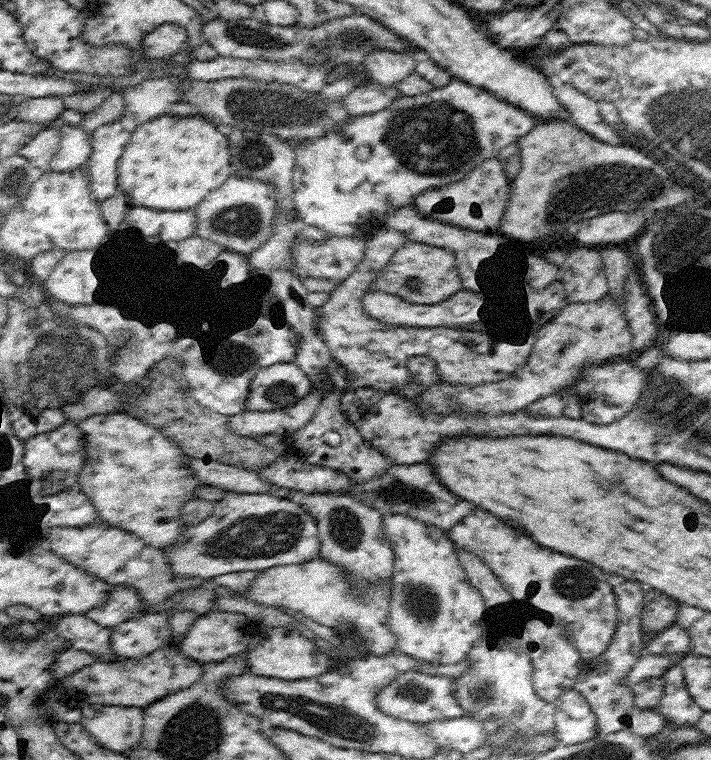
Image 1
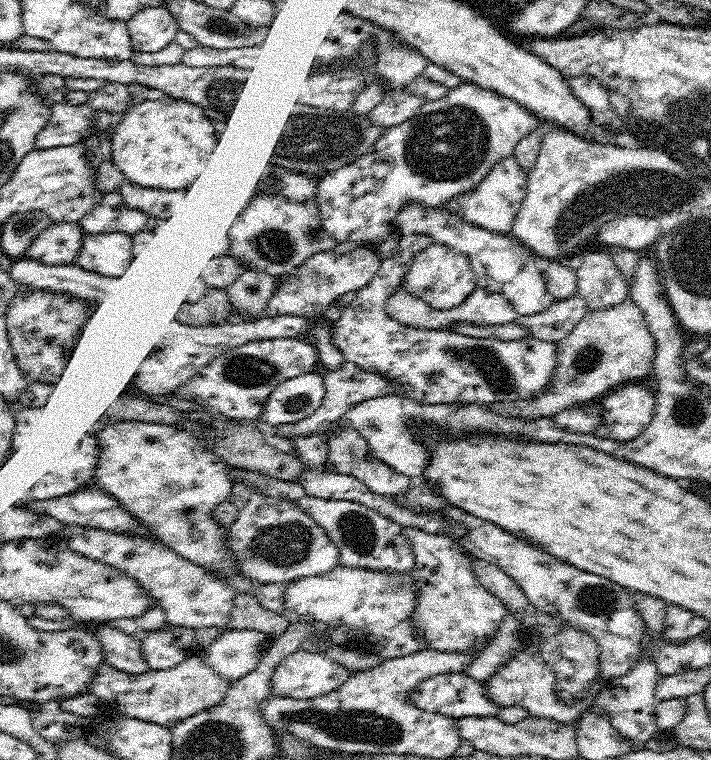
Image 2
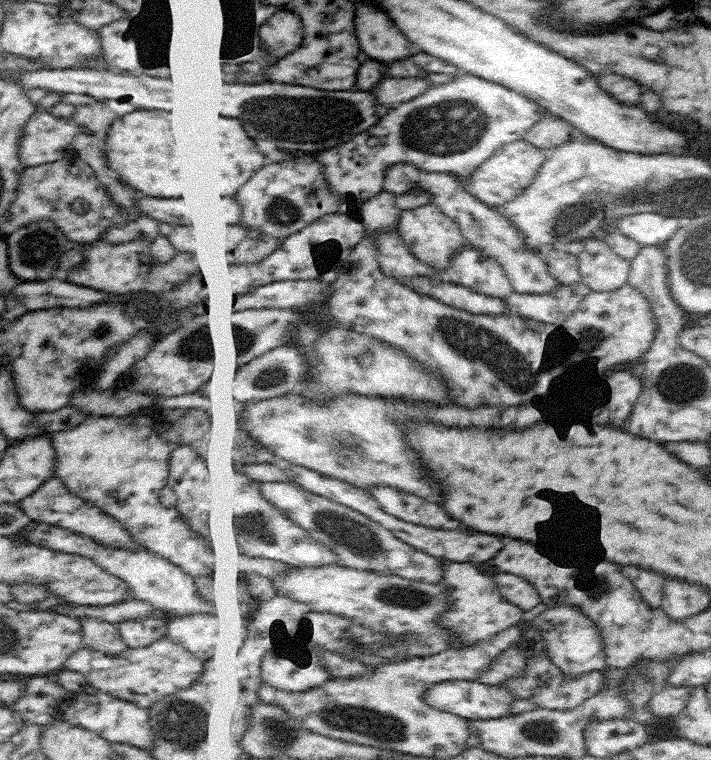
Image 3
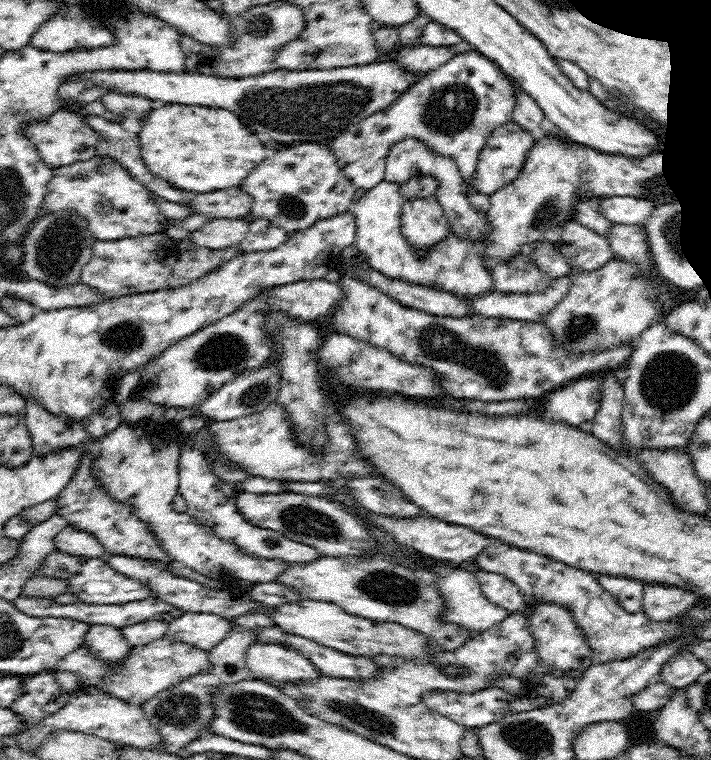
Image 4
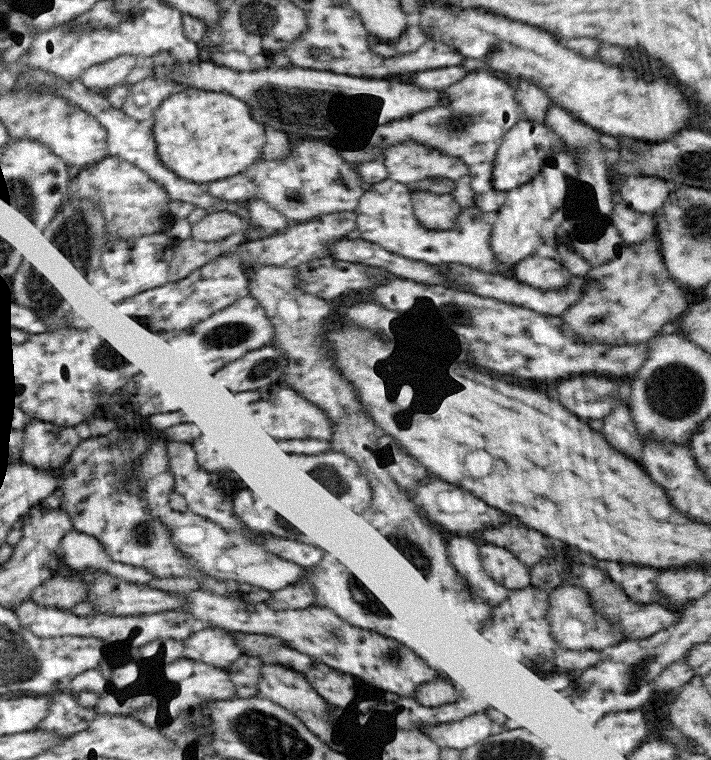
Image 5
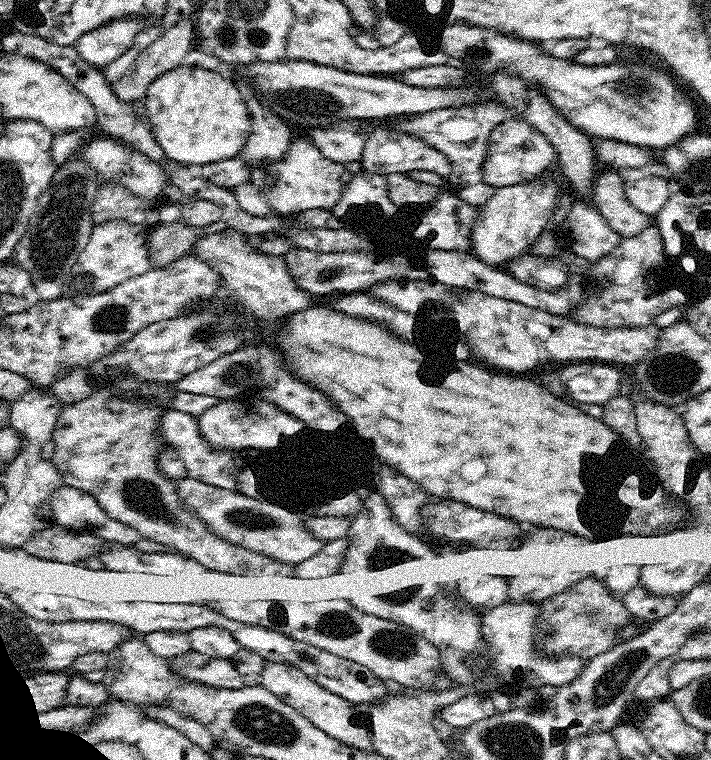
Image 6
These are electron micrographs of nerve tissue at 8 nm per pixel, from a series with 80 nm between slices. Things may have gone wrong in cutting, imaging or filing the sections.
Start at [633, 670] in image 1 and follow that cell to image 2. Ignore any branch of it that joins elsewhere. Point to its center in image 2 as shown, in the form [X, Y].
[693, 682]

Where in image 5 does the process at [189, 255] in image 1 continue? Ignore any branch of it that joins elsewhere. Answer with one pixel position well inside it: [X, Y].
[218, 226]

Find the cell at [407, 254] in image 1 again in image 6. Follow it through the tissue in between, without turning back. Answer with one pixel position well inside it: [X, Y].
[412, 196]

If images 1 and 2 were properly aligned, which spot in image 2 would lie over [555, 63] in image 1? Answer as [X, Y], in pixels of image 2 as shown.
[566, 62]

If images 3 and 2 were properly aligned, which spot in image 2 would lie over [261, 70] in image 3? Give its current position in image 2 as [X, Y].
[229, 49]

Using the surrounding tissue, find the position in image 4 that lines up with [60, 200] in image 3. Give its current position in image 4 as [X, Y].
[82, 201]

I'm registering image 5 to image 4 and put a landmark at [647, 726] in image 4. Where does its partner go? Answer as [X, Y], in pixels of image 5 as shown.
[663, 711]

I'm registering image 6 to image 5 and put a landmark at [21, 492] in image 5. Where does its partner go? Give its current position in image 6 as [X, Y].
[7, 452]

